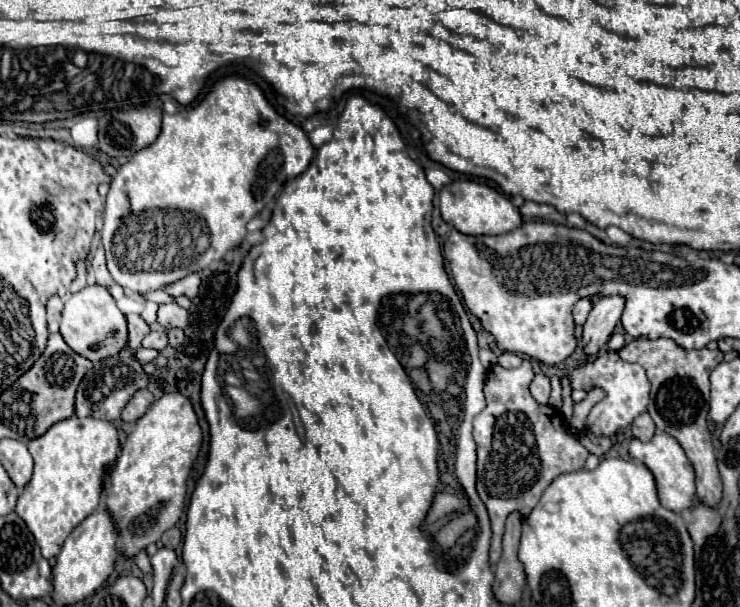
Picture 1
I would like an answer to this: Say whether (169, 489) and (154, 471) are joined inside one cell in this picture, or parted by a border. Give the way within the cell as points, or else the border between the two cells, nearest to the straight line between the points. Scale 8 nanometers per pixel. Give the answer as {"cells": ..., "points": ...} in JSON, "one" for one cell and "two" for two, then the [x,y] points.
{"cells":"one","points":[[159,481]]}

